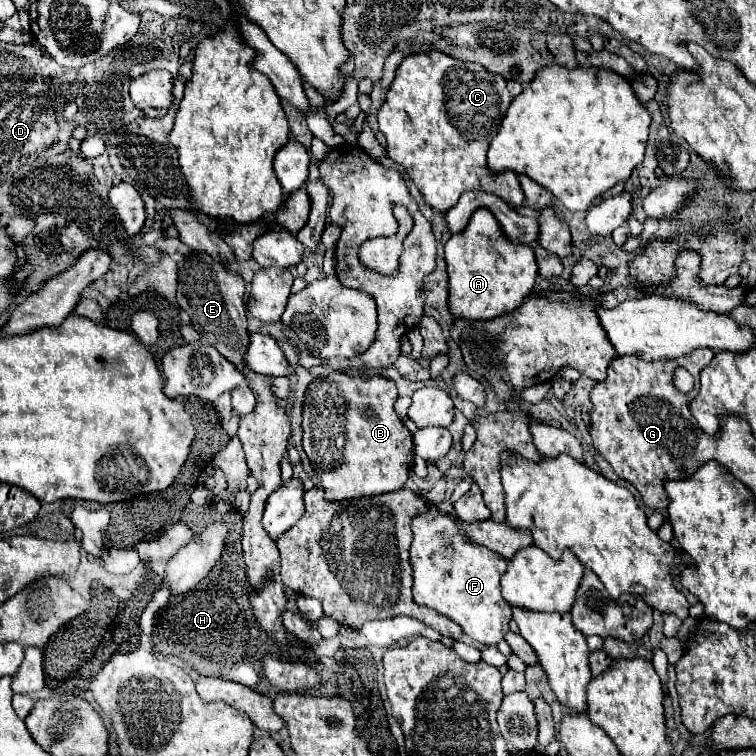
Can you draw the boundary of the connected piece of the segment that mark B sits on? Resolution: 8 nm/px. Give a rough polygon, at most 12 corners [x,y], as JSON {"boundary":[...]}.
{"boundary":[[318,376],[304,452],[326,500],[400,490],[414,444],[384,376]]}

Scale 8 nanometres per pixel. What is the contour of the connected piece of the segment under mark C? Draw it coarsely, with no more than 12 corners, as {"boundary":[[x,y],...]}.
{"boundary":[[410,54],[378,110],[388,156],[434,212],[468,190],[524,204],[488,144],[506,80]]}

